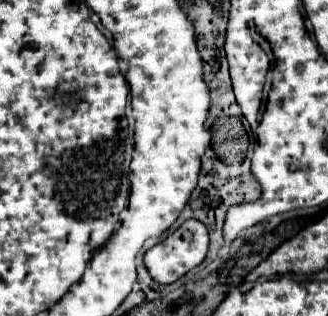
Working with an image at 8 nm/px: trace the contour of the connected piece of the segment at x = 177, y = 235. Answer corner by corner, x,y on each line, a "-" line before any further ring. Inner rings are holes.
189,219
145,253
145,265
157,283
167,285
197,267
207,255
207,245
207,227
197,219

